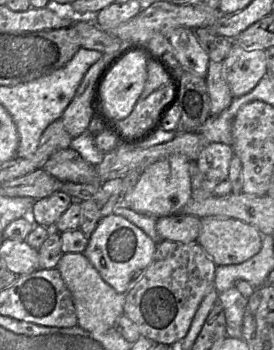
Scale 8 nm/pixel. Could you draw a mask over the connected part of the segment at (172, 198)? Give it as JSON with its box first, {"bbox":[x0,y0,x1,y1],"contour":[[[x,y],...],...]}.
{"bbox":[119,154,191,218],"contour":[[[179,154],[168,155],[149,165],[140,175],[135,187],[127,193],[119,205],[154,218],[181,214],[191,196],[191,161]]]}

